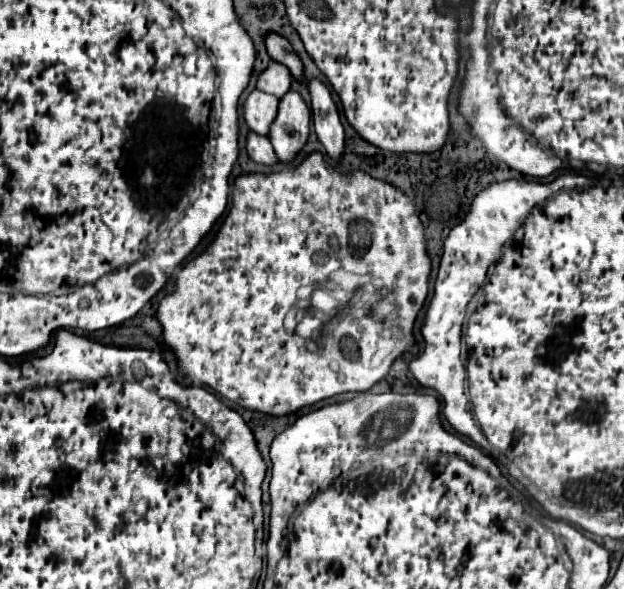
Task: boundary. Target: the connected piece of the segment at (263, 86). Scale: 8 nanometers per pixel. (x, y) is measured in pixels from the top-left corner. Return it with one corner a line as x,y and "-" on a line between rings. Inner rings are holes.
270,60
268,66
260,72
256,86
268,94
276,94
276,98
280,98
280,94
284,94
284,90
290,88
290,70
280,64

